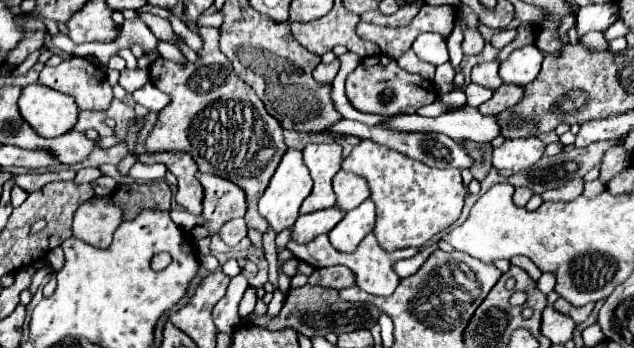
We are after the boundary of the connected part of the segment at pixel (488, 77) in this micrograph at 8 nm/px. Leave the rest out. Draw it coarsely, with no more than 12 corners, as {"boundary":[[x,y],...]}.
{"boundary":[[494,60],[472,68],[472,82],[492,91],[503,84]]}

